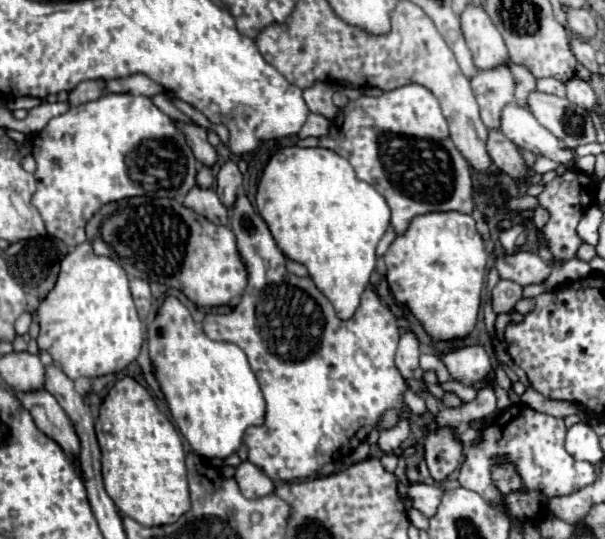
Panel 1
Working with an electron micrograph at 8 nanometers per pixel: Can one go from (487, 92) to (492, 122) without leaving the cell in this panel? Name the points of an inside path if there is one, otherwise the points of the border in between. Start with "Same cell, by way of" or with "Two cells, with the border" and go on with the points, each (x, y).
Same cell, by way of (494, 107)

